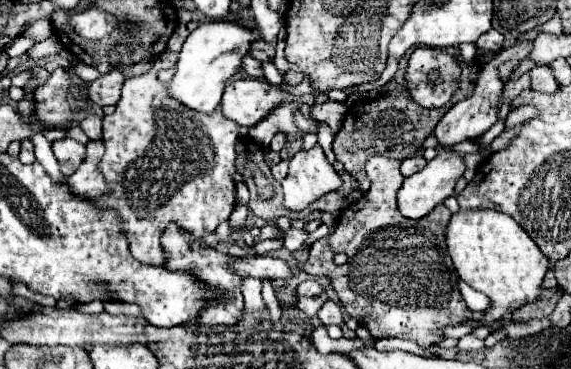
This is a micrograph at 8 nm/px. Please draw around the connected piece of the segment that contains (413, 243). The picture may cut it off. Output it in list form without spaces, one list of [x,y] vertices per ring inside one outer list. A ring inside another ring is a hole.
[[[387,157],[367,161],[371,189],[341,213],[331,235],[311,245],[311,255],[307,263],[299,263],[299,269],[329,277],[345,311],[367,327],[373,339],[399,337],[427,349],[443,337],[445,327],[467,319],[479,321],[481,313],[465,305],[457,287],[457,273],[445,243],[451,211],[441,203],[421,221],[409,221],[397,211],[397,191],[403,183],[399,165],[401,161]],[[335,253],[345,253],[347,263],[335,265]]]

